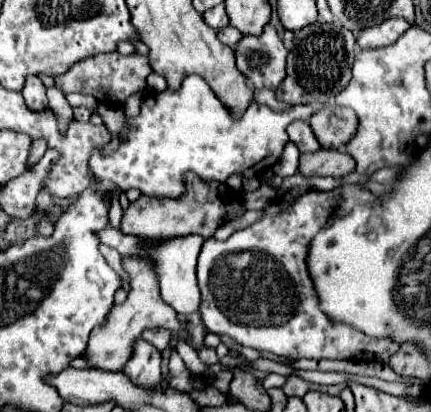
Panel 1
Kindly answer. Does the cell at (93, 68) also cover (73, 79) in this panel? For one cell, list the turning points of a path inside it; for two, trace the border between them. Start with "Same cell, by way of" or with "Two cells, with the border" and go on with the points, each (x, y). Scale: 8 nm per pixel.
Same cell, by way of (83, 77)

